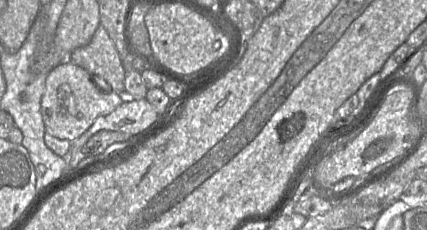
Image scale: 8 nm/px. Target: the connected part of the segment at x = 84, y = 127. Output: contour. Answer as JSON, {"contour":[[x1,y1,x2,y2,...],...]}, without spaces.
{"contour":[[67,59,49,72,45,80,41,98,45,132,58,139,74,141,92,126,97,117,111,113,125,98,125,94,100,90,85,69]]}

